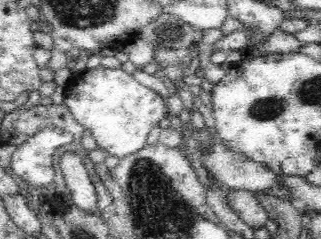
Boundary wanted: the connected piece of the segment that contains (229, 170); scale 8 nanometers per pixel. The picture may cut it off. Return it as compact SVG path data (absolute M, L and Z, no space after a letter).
M220 142L214 144L214 148L210 154L201 156L202 168L212 175L217 182L226 184L228 188L245 191L259 191L275 186L278 175L270 173L266 166L247 160L242 154L229 150L225 144Z

